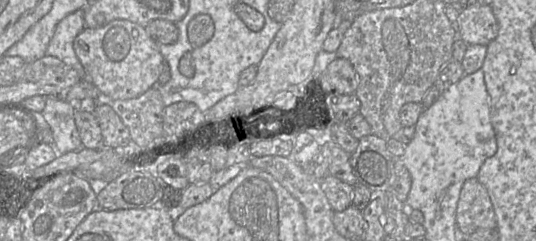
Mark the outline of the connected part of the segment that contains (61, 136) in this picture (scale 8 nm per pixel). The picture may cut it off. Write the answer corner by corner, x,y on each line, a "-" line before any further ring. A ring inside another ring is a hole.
47,96
45,108
41,112
50,126
54,143
61,154
85,149
75,123
75,110
73,104
58,96

